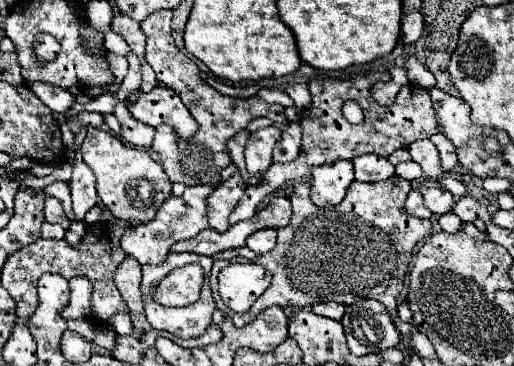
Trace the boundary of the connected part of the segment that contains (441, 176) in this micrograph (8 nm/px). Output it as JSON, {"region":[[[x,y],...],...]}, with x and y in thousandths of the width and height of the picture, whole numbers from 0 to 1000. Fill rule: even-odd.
{"region":[[[835,380],[807,385],[807,391],[796,402],[796,418],[800,418],[800,434],[819,451],[827,484],[846,489],[854,505],[862,505],[862,511],[866,511],[874,527],[881,527],[885,538],[897,538],[897,533],[909,527],[905,505],[901,505],[897,495],[889,495],[874,467],[866,467],[866,462],[858,456],[854,413],[846,407],[846,396],[842,396]]]}

